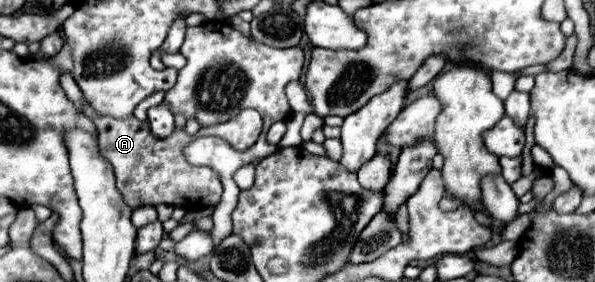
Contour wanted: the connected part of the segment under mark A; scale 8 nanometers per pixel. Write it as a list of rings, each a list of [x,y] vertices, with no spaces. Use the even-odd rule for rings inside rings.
[[[97,116],[93,122],[99,132],[101,154],[113,164],[117,188],[131,208],[157,204],[207,208],[219,204],[223,186],[217,172],[211,168],[193,166],[185,160],[183,148],[193,140],[185,130],[175,130],[169,138],[161,140],[149,132],[149,122],[141,122],[135,116],[127,120]]]

